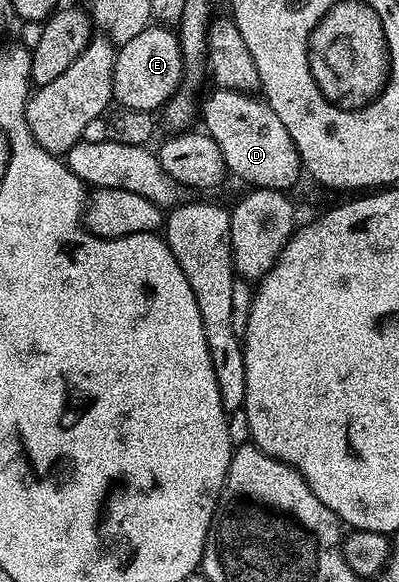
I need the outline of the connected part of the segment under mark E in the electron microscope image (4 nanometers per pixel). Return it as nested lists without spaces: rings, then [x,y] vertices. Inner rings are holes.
[[[158,23],[151,24],[140,35],[128,39],[128,43],[117,46],[112,71],[114,101],[124,109],[149,113],[161,110],[179,92],[182,71],[184,64],[177,32]]]

